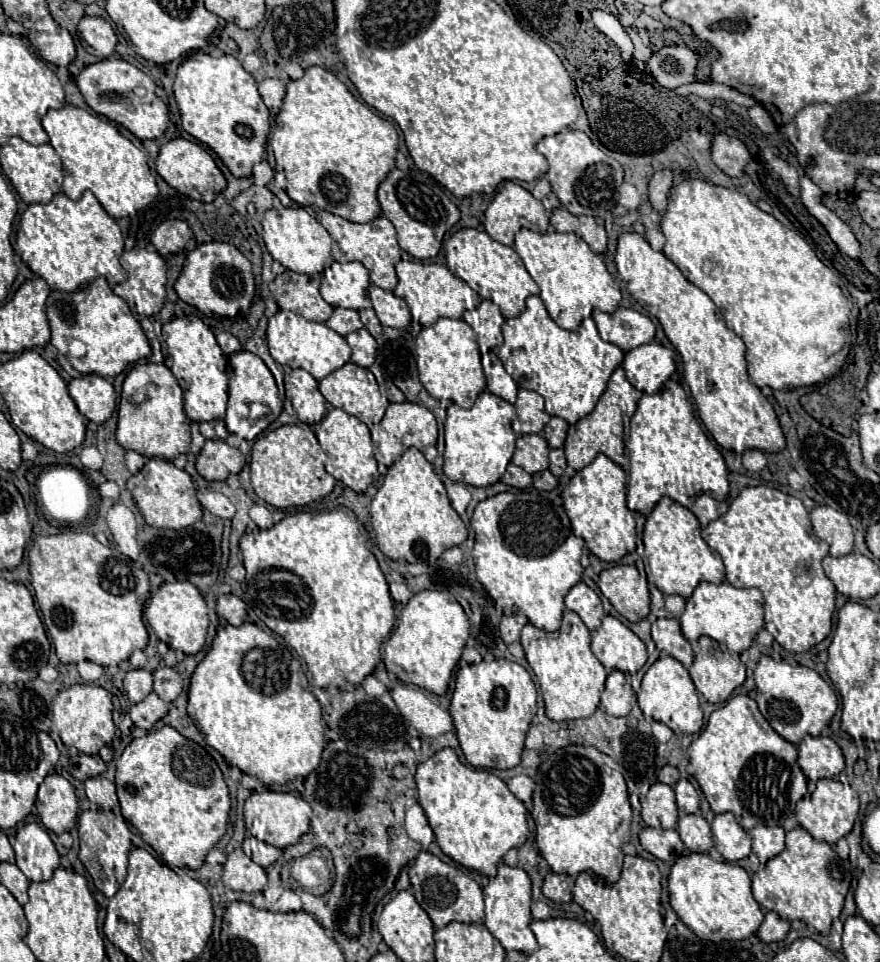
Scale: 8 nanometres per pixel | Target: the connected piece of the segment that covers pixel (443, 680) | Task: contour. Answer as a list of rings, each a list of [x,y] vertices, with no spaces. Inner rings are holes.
[[[439,589],[419,591],[403,607],[399,625],[385,645],[385,667],[401,683],[445,695],[469,635],[469,619],[453,595]]]

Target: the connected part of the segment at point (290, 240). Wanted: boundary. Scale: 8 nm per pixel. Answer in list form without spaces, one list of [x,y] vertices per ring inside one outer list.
[[[303,207],[269,209],[265,211],[261,225],[267,251],[285,269],[291,269],[295,273],[321,273],[331,263],[333,239],[329,237],[327,229],[315,217],[311,217]]]

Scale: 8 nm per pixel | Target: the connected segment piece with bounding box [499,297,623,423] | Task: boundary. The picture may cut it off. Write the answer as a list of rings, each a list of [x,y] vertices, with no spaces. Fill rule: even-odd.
[[[529,297],[527,309],[519,317],[505,319],[503,337],[505,337],[505,343],[499,349],[499,359],[505,365],[505,371],[513,377],[513,381],[517,381],[519,387],[537,391],[539,395],[543,395],[545,411],[553,417],[565,419],[567,423],[577,423],[579,419],[583,419],[585,415],[589,415],[595,409],[599,397],[607,389],[607,381],[609,381],[611,373],[623,361],[623,351],[617,345],[607,343],[599,337],[593,319],[585,319],[579,325],[579,329],[575,329],[575,331],[565,331],[559,325],[555,325],[555,321],[549,317],[549,313],[539,297]]]

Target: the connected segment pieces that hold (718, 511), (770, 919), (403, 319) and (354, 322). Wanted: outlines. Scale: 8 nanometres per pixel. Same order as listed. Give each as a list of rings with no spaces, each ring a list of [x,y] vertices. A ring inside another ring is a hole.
[[[699,495],[695,505],[691,507],[691,511],[699,519],[701,527],[707,527],[711,521],[715,521],[717,517],[721,517],[727,511],[727,503],[715,501],[711,495]]]
[[[767,911],[765,919],[757,931],[757,937],[765,943],[773,943],[773,941],[783,941],[789,933],[789,923],[783,921],[777,913]]]
[[[373,283],[369,285],[369,297],[373,301],[373,309],[375,309],[381,325],[395,327],[395,329],[401,329],[401,327],[409,325],[411,313],[409,313],[409,307],[403,299],[395,297],[391,291],[379,289]]]
[[[337,307],[337,309],[333,311],[333,315],[329,317],[327,325],[329,325],[333,331],[337,331],[339,335],[343,335],[343,337],[363,327],[361,321],[359,321],[359,313],[357,313],[357,311],[353,311],[353,309],[341,309],[341,307]]]

